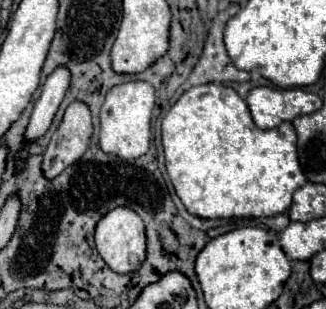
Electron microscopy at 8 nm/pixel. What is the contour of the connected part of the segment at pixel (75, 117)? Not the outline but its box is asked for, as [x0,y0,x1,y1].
[43,101,93,179]

